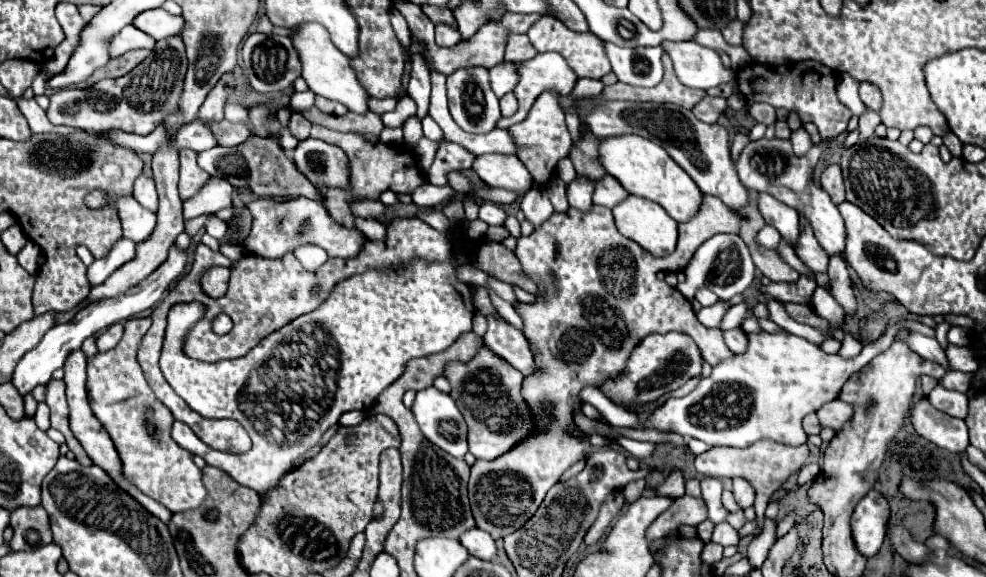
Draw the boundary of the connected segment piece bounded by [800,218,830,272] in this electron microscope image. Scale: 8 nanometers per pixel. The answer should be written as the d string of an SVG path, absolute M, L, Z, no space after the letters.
M800 218L800 260L812 270L812 272L826 272L828 270L828 254L820 244L816 242L812 230L808 230L808 222Z

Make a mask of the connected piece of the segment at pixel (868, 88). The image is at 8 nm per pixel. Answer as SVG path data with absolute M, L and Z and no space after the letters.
M862 82L860 84L860 98L862 98L862 102L866 104L866 106L870 106L872 110L880 110L880 106L882 106L882 94L880 94L880 88L876 88L874 84L870 84L870 82Z

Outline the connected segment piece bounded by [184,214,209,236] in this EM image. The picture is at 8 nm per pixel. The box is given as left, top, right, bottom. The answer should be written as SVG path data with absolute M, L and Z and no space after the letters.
M204 214L197 218L185 220L184 225L185 229L184 231L188 233L191 236L195 236L201 228L204 227L206 220L208 219L209 215Z

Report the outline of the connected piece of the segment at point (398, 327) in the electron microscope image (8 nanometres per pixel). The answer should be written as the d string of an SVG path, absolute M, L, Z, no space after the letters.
M464 236L456 238L454 240L454 256L452 260L444 262L444 264L438 264L438 262L424 262L424 260L412 260L404 270L382 270L382 272L364 272L364 274L354 274L346 280L342 280L334 290L332 294L328 296L328 300L314 312L308 312L304 316L298 316L296 320L288 322L286 326L282 326L280 330L272 332L270 336L266 336L258 346L254 346L246 356L240 356L240 358L234 358L234 360L222 360L222 362L214 362L214 364L208 364L208 362L200 362L200 360L194 360L194 358L188 358L184 354L184 340L188 334L188 330L192 326L196 326L202 318L204 318L204 312L206 312L206 306L202 302L182 302L182 304L174 304L168 312L168 328L166 328L166 336L164 336L164 346L162 346L162 354L160 354L160 370L164 374L164 378L168 380L168 384L174 388L174 392L186 400L186 404L196 410L198 414L206 416L206 418L234 418L238 420L250 434L252 438L252 450L250 452L244 452L244 454L228 454L228 452L216 452L212 450L210 446L206 446L186 424L182 422L174 422L172 426L172 438L178 446L182 446L184 450L188 450L190 454L198 454L206 460L206 464L210 466L216 466L220 470L224 470L226 474L230 474L238 484L242 486L248 486L252 490L256 490L260 496L268 496L270 490L276 490L280 486L280 480L290 472L294 470L294 464L296 460L300 460L310 448L314 448L324 432L334 426L338 422L338 418L344 414L344 412L350 412L350 410L362 410L362 412L368 412L372 408L372 404L376 402L376 398L402 374L404 370L404 362L408 362L408 358L418 358L418 356L428 356L428 354L436 354L440 350L446 350L462 332L468 332L472 330L472 316L474 316L474 304L472 304L472 290L468 284L462 284L458 278L456 278L456 268L462 264L462 256L472 256L472 250L474 250L474 242L472 240L466 240Z

